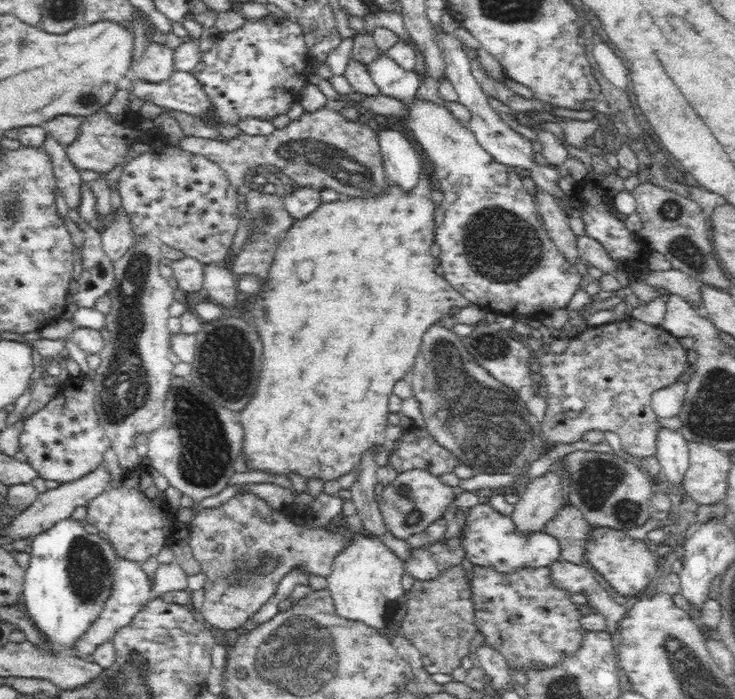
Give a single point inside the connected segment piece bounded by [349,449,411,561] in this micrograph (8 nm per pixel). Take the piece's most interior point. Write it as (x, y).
(368, 510)

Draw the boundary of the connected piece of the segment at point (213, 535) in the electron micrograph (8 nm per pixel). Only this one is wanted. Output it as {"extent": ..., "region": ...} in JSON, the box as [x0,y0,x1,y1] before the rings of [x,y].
{"extent":[186,493,353,630],"region":[[[252,493],[238,494],[220,507],[204,508],[190,522],[190,534],[186,539],[194,558],[200,562],[207,576],[204,584],[205,600],[203,618],[214,628],[234,630],[243,626],[259,610],[261,604],[273,593],[280,580],[294,568],[303,568],[309,575],[328,577],[332,573],[336,555],[351,542],[353,533],[348,528],[338,530],[310,530],[300,528],[286,518],[281,510],[274,510],[267,502]]]}

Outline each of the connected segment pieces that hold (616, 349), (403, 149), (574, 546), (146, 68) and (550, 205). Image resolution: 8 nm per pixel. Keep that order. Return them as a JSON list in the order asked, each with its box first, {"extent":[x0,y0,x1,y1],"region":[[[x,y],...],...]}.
[{"extent":[535,318,689,458],"region":[[[602,318],[594,321],[582,334],[576,336],[576,338],[570,339],[568,348],[560,354],[552,353],[547,350],[542,350],[536,355],[535,367],[538,372],[544,378],[544,384],[547,390],[546,402],[547,410],[544,420],[542,420],[542,441],[546,444],[573,444],[579,440],[584,440],[584,434],[586,432],[614,432],[616,436],[620,437],[623,450],[631,454],[633,458],[648,458],[655,456],[658,449],[659,436],[663,432],[663,426],[658,420],[658,415],[654,412],[652,407],[652,394],[655,394],[658,390],[668,388],[679,382],[680,376],[688,370],[689,364],[687,359],[687,350],[682,347],[682,344],[678,341],[678,337],[675,337],[672,333],[669,333],[662,326],[652,326],[646,324],[640,320],[634,320],[629,318],[626,321],[616,321]]]},{"extent":[378,128,424,194],"region":[[[382,128],[378,133],[386,178],[402,192],[412,194],[422,180],[424,166],[420,153],[416,152],[413,144],[398,131]]]},{"extent":[544,505,593,565],"region":[[[565,505],[557,517],[544,526],[544,532],[560,541],[561,560],[581,565],[587,552],[584,544],[589,544],[593,527],[574,506]]]},{"extent":[131,43,176,84],"region":[[[150,43],[139,60],[131,64],[131,68],[139,80],[161,84],[176,71],[172,49],[164,44]]]},{"extent":[533,187,578,264],"region":[[[536,187],[533,199],[540,209],[541,217],[544,218],[544,228],[547,228],[551,240],[568,257],[568,261],[575,264],[576,257],[578,257],[577,236],[570,228],[567,215],[548,190]]]}]

